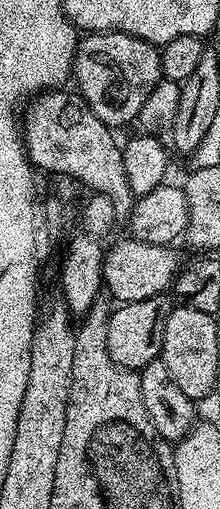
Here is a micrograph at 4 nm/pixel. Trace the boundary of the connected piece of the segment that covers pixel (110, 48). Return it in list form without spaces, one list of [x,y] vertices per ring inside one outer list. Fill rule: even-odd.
[[[108,31],[105,33],[90,33],[79,42],[78,48],[74,50],[74,69],[72,72],[73,82],[78,82],[76,86],[77,94],[104,121],[111,129],[119,129],[125,123],[133,124],[140,113],[140,105],[144,105],[144,100],[148,98],[148,93],[156,89],[156,85],[163,79],[162,77],[162,56],[159,48],[155,44],[144,41],[140,37],[132,37],[123,31]]]

